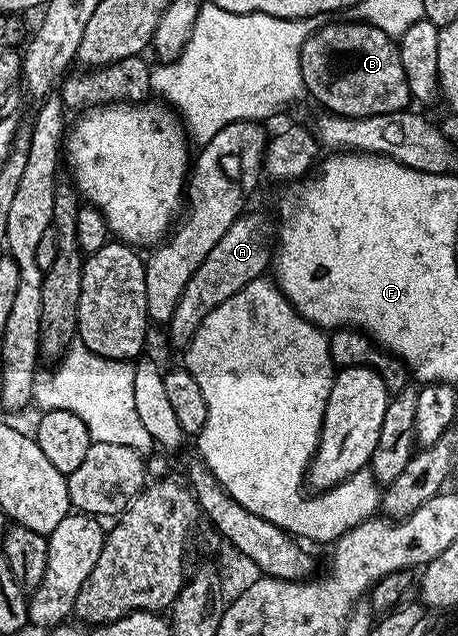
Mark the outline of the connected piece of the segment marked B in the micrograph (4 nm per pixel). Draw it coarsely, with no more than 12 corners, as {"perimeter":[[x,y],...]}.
{"perimeter":[[364,22],[320,25],[303,89],[346,118],[413,99],[396,39]]}

